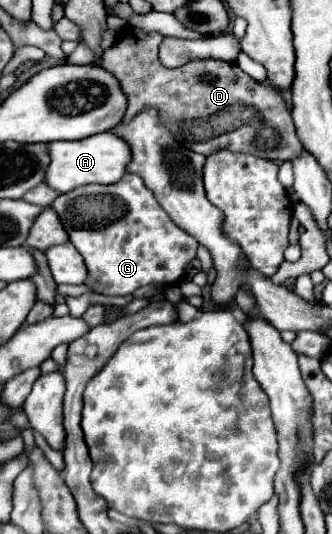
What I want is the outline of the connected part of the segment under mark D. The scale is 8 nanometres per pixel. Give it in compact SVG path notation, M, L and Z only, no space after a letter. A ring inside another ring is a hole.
M125 27L117 43L103 53L103 67L121 83L127 95L125 123L143 107L153 105L161 113L163 125L187 149L211 155L221 149L251 153L271 161L293 161L303 147L295 135L291 111L279 91L253 81L239 67L217 59L197 59L177 69L163 67L157 49L163 40L157 32ZM289 149L289 153L285 153Z

